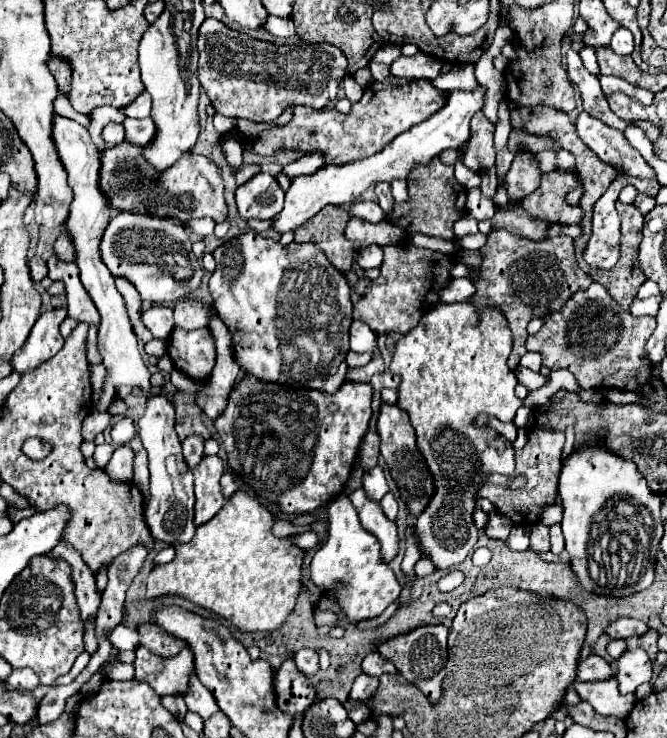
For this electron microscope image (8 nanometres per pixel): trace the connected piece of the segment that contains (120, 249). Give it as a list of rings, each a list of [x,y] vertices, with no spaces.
[[[116,214],[102,236],[102,258],[114,276],[130,278],[142,300],[154,304],[190,300],[204,276],[202,262],[192,254],[188,232],[182,230],[178,222],[160,220],[148,214]]]

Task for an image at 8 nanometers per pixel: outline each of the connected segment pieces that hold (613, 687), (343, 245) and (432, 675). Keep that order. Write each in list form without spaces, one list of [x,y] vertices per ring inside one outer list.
[[[614,678],[610,682],[574,682],[574,690],[578,692],[582,702],[588,702],[594,712],[602,716],[616,716],[620,720],[634,708],[634,694],[622,696],[618,692],[618,682]]]
[[[324,206],[310,222],[304,222],[294,230],[294,242],[318,242],[328,260],[346,272],[354,262],[354,248],[344,236],[344,228],[350,220],[350,212],[342,206]]]
[[[444,624],[422,626],[422,628],[414,628],[408,634],[400,634],[400,636],[390,638],[382,646],[378,646],[378,652],[386,660],[390,660],[408,682],[418,686],[432,702],[438,702],[438,698],[442,694],[442,680],[446,674],[444,666],[446,666],[446,658],[448,658],[446,636],[448,636],[448,628]]]

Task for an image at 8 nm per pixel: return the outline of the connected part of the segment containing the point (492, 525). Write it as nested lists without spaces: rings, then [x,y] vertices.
[[[492,512],[488,516],[488,524],[486,524],[486,534],[492,536],[492,538],[498,538],[498,540],[506,540],[508,534],[510,534],[510,524],[512,520],[500,512]]]

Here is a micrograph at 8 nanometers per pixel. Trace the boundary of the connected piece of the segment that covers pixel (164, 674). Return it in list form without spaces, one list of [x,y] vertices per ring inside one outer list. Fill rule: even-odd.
[[[144,646],[136,648],[136,680],[150,682],[150,686],[160,696],[180,696],[188,690],[190,676],[194,670],[194,654],[190,648],[184,648],[172,658],[162,658],[150,654]]]

